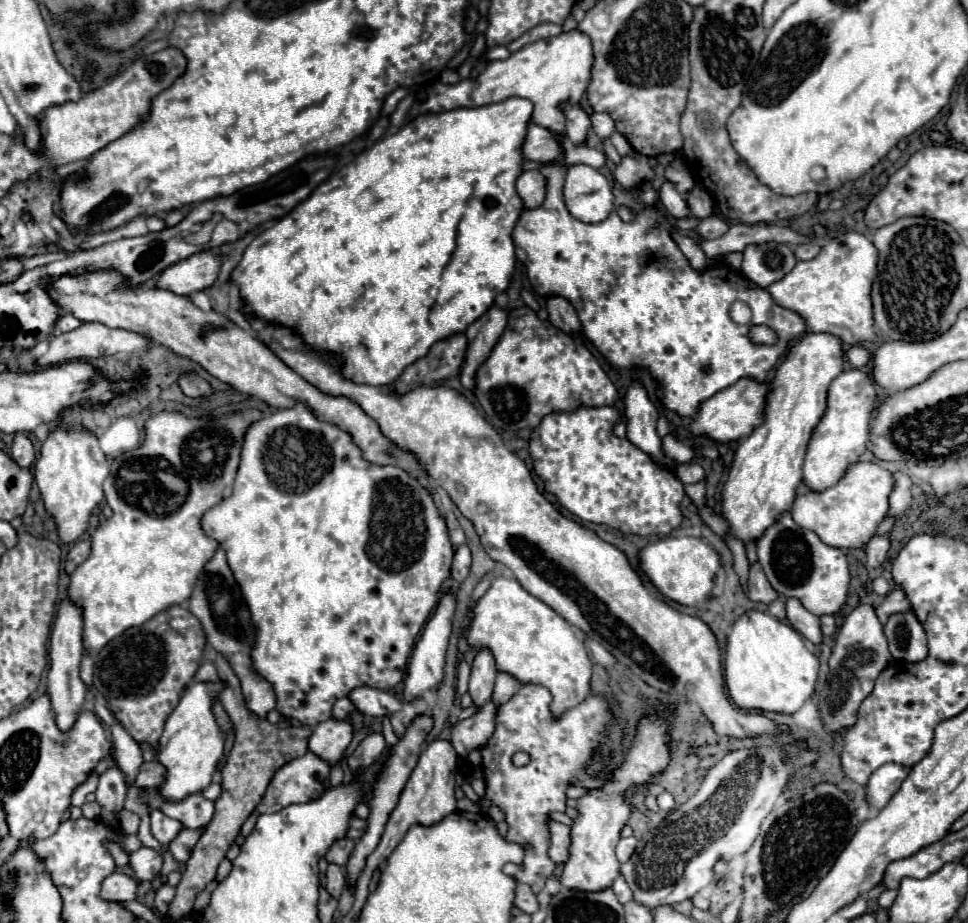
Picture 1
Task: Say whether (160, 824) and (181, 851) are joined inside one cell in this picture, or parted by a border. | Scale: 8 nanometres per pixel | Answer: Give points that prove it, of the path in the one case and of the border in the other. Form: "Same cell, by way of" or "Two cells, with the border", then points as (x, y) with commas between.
Two cells, with the border (169, 846), (169, 844), (178, 836), (178, 833), (183, 828)

